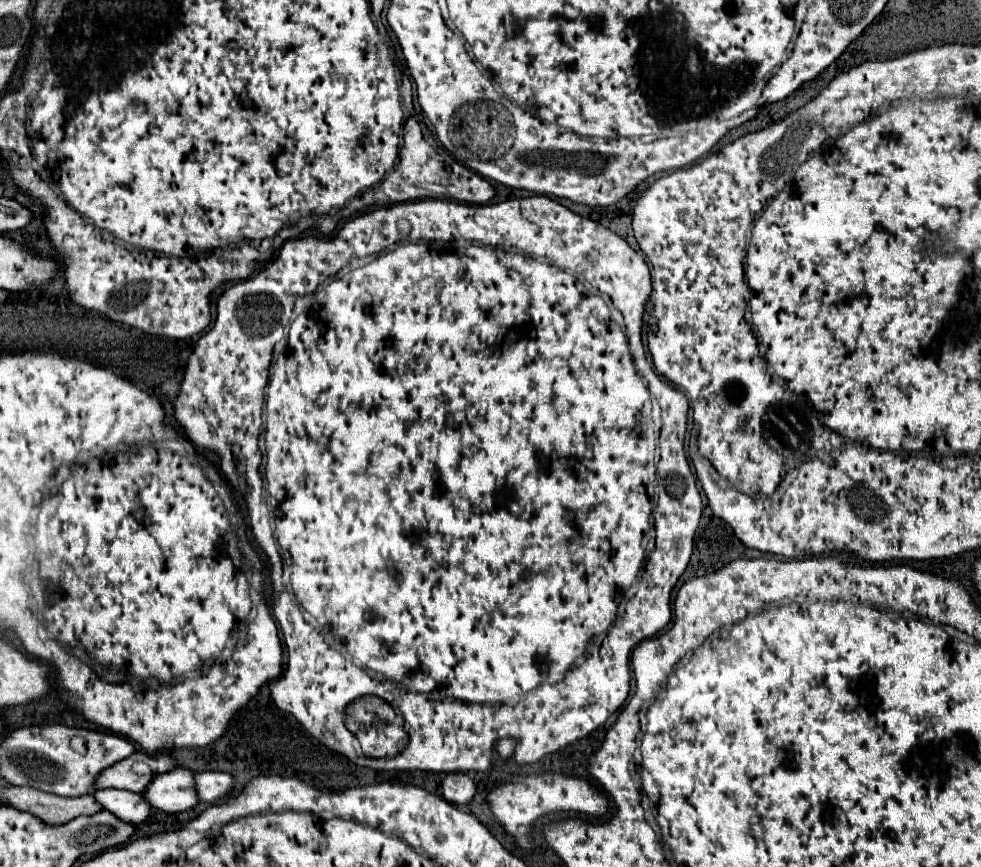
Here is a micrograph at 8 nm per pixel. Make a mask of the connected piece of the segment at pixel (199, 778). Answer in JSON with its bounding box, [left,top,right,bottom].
[195,772,235,804]

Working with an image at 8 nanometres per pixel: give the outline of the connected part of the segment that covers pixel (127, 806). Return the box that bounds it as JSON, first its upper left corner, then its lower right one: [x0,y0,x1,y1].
[95,788,153,824]

